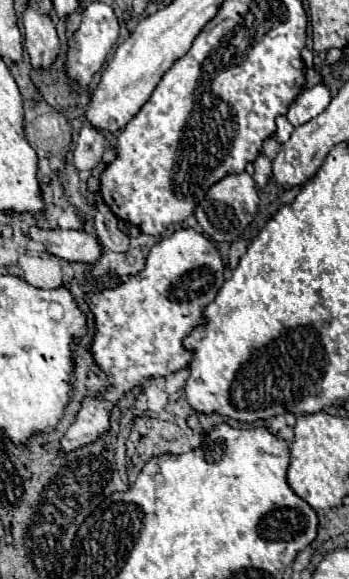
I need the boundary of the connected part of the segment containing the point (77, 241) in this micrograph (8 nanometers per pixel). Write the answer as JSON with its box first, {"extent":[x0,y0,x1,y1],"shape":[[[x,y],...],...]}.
{"extent":[28,228,104,264],"shape":[[[30,228],[28,236],[36,242],[44,242],[46,248],[68,262],[84,262],[94,264],[104,248],[98,244],[96,236],[90,236],[84,230],[42,230],[42,228]]]}

